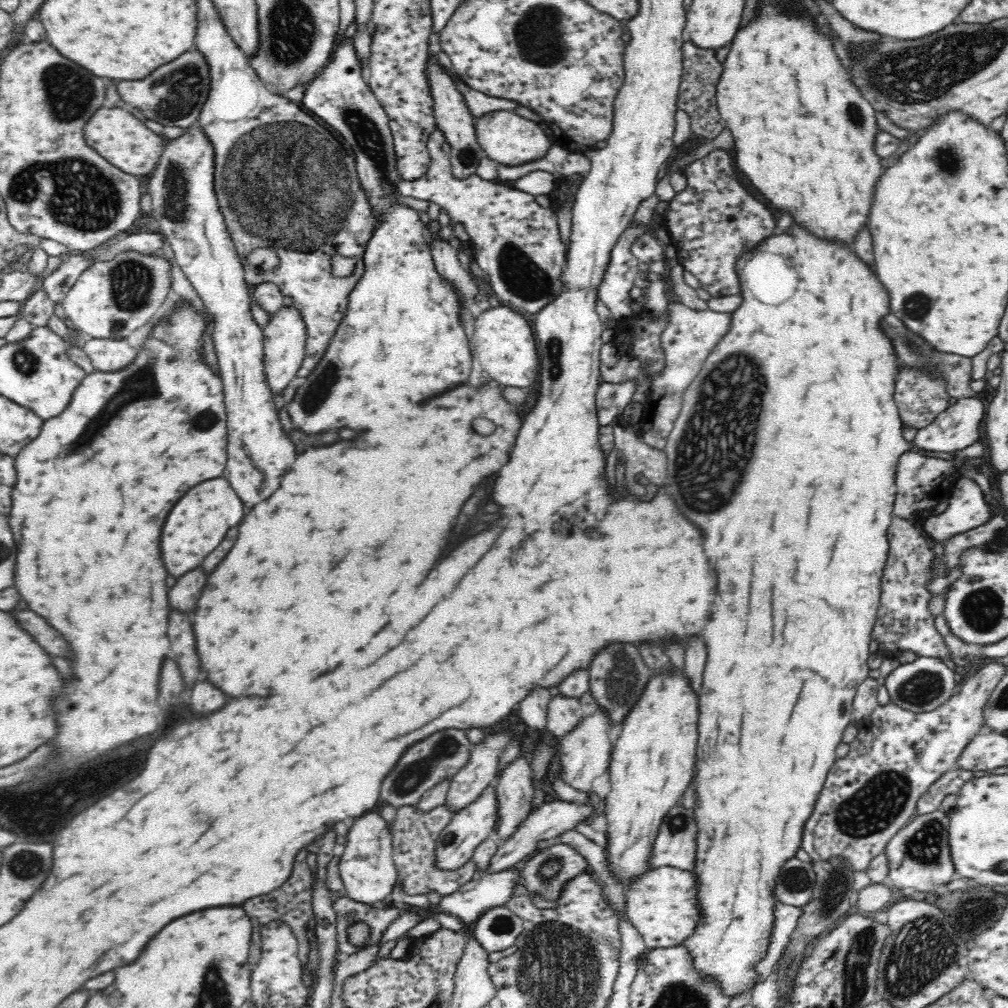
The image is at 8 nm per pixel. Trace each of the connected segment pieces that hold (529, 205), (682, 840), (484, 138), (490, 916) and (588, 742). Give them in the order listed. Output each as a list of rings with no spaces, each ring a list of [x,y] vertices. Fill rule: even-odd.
[[[434,130],[427,144],[431,163],[426,174],[416,180],[402,179],[397,190],[402,196],[432,201],[444,209],[455,223],[462,222],[469,236],[468,243],[473,256],[489,276],[489,284],[496,296],[504,302],[504,306],[531,318],[565,291],[561,276],[567,261],[567,251],[560,239],[556,212],[553,208],[542,208],[536,203],[535,196],[516,190],[510,184],[480,178],[476,173],[466,178],[456,178],[451,172],[449,155],[442,149],[444,139],[440,130]]]
[[[682,805],[669,812],[653,844],[649,862],[654,869],[669,866],[694,870],[698,848],[698,828],[694,826],[694,820],[696,818],[693,809],[686,809]]]
[[[496,111],[475,119],[476,137],[490,159],[502,166],[518,166],[542,159],[552,146],[552,141],[535,121],[514,111]]]
[[[505,905],[494,906],[486,909],[468,930],[489,953],[502,952],[522,934],[523,920]]]
[[[602,709],[584,717],[567,735],[558,740],[560,751],[560,772],[558,778],[562,779],[566,786],[572,787],[582,793],[591,793],[592,781],[606,773],[613,751],[610,744],[612,726],[610,719]]]

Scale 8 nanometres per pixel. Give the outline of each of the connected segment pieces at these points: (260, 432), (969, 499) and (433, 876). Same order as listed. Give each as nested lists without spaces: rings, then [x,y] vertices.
[[[195,124],[187,128],[188,132],[178,140],[166,141],[164,150],[156,170],[151,172],[147,180],[147,188],[152,196],[152,216],[160,226],[159,232],[169,242],[175,261],[185,272],[191,285],[196,289],[203,306],[213,316],[213,331],[217,364],[224,387],[224,400],[227,412],[227,462],[224,476],[230,481],[240,500],[252,508],[262,500],[270,498],[282,482],[284,468],[292,466],[296,460],[296,450],[286,431],[282,429],[279,411],[272,399],[272,389],[266,382],[263,353],[263,329],[256,325],[250,313],[250,297],[252,287],[246,282],[246,268],[242,266],[241,258],[230,233],[226,229],[224,217],[219,210],[215,194],[214,151],[201,128]]]
[[[962,475],[954,483],[954,486],[951,488],[951,493],[948,496],[948,502],[948,507],[944,512],[932,514],[932,516],[922,522],[926,536],[933,543],[936,542],[942,546],[946,545],[957,534],[965,533],[988,522],[990,520],[990,514],[994,516],[997,513],[994,508],[990,509],[990,506],[986,504],[984,494],[978,483],[965,475]]]
[[[414,805],[401,806],[394,812],[393,829],[393,859],[396,863],[403,891],[406,894],[426,894],[436,890],[441,896],[454,894],[462,885],[475,877],[477,866],[475,860],[468,861],[461,869],[455,871],[440,871],[434,867],[434,855],[438,835],[445,829],[454,816],[446,811],[446,805],[432,809],[429,813],[415,810]]]

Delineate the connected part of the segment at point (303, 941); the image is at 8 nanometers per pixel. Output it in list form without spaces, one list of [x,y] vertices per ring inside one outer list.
[[[300,850],[294,861],[294,866],[290,878],[278,890],[273,890],[272,893],[260,895],[246,901],[244,911],[252,923],[254,936],[251,937],[251,945],[249,952],[249,962],[258,964],[262,954],[262,941],[257,932],[261,930],[264,925],[269,922],[278,921],[278,923],[286,923],[290,927],[290,931],[294,933],[298,943],[298,956],[301,962],[305,965],[308,962],[308,954],[310,954],[310,944],[308,943],[308,936],[306,935],[308,920],[312,918],[312,892],[313,892],[313,878],[314,872],[310,870],[310,866],[306,862],[308,858],[308,850]]]

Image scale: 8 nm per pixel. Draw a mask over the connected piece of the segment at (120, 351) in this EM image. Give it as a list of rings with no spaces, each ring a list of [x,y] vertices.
[[[89,338],[86,341],[86,346],[83,347],[84,352],[90,356],[90,360],[93,364],[93,368],[96,371],[102,372],[114,372],[116,370],[122,370],[126,368],[137,355],[137,348],[132,347],[129,344],[128,338],[122,339],[92,339]]]

